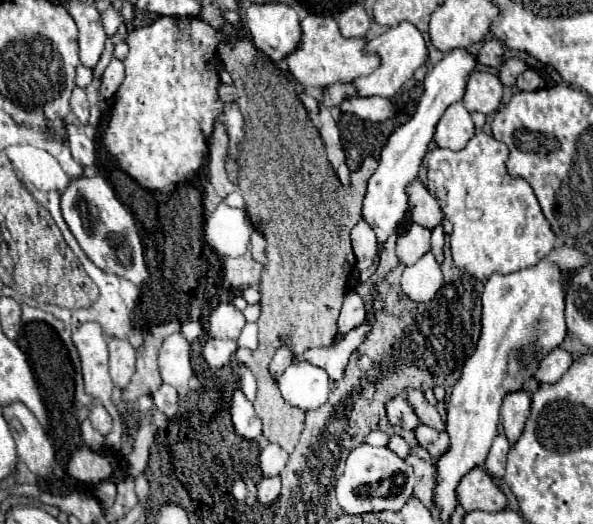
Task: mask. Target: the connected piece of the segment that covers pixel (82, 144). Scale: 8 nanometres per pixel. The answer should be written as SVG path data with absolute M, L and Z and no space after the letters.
M66 121L66 133L68 133L68 145L72 151L72 157L82 165L94 165L94 143L86 137L78 121Z

